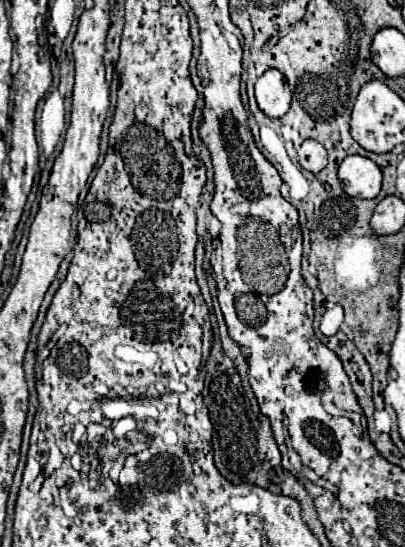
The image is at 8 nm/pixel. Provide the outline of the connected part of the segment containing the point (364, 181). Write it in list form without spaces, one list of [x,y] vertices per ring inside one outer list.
[[[346,156],[338,168],[338,178],[348,196],[376,198],[380,192],[382,172],[370,158]]]

